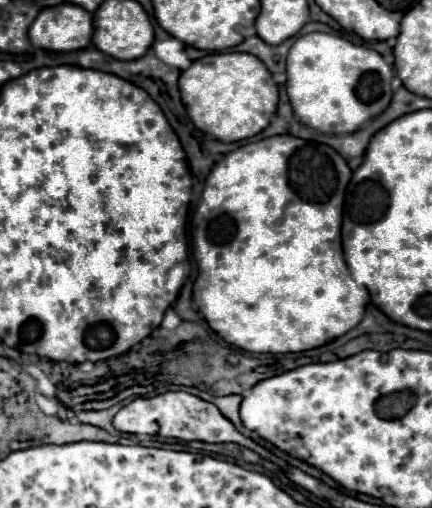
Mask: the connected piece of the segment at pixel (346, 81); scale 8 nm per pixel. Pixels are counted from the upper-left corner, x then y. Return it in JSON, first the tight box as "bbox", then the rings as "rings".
{"bbox":[287,32,393,134],"rings":[[[311,32],[299,36],[289,50],[287,56],[287,94],[297,118],[323,134],[349,134],[355,132],[365,120],[371,116],[381,114],[391,102],[391,78],[393,68],[383,62],[381,54],[369,50],[365,46],[357,46],[345,38],[325,34],[325,32]]]}

